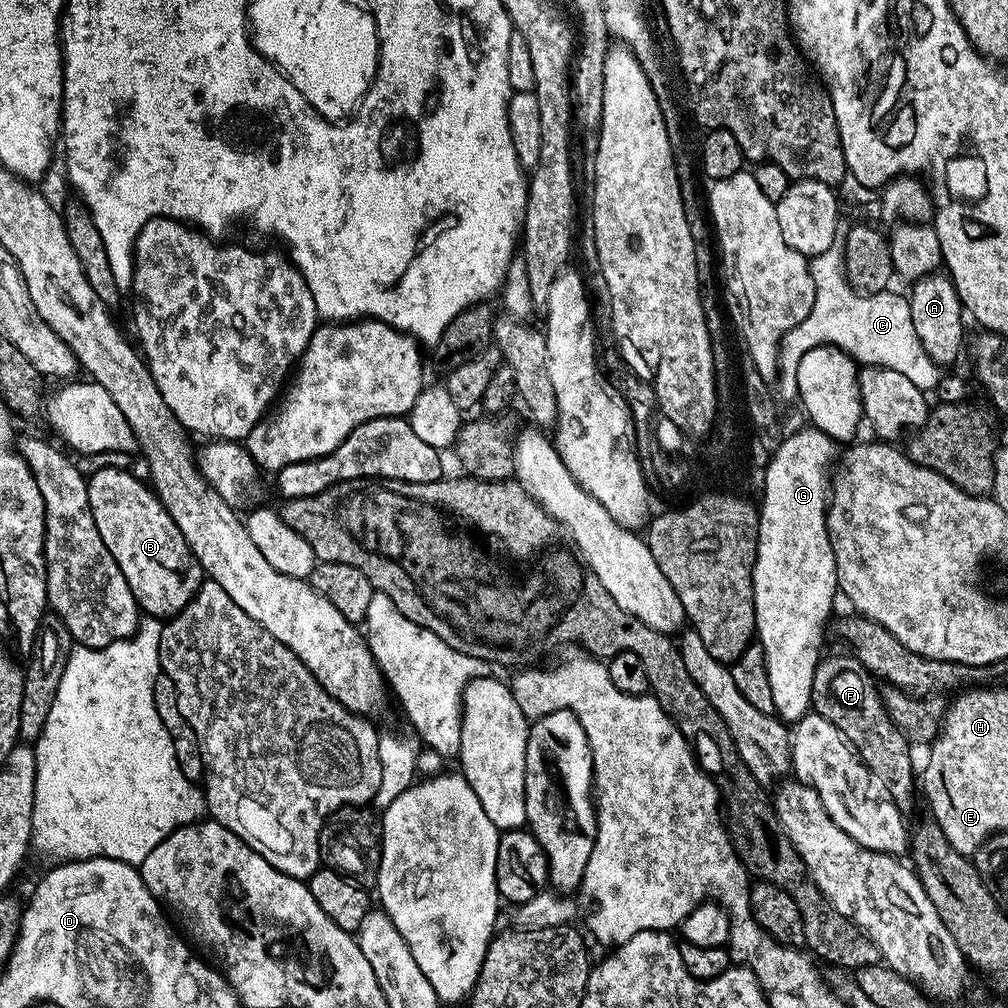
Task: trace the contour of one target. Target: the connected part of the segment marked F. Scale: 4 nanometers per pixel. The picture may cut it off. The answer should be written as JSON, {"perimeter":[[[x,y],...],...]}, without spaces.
{"perimeter":[[[851,655],[832,656],[829,668],[817,667],[812,683],[812,708],[821,715],[846,739],[870,771],[890,790],[890,798],[900,807],[901,813],[908,814],[912,799],[918,796],[918,772],[912,769],[910,741],[890,722],[883,702],[880,701],[878,684],[869,673],[853,666]]]}

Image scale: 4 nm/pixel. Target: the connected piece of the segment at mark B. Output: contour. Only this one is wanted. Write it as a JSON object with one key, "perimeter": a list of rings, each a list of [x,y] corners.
{"perimeter":[[[100,468],[93,476],[87,477],[87,482],[88,501],[90,510],[94,514],[94,526],[98,526],[98,534],[102,534],[102,542],[106,542],[106,550],[114,554],[114,562],[118,562],[141,613],[152,618],[177,616],[196,597],[196,591],[206,577],[202,566],[194,558],[186,538],[182,538],[174,518],[170,518],[159,496],[145,481],[144,485],[138,477],[131,476],[120,468]]]}

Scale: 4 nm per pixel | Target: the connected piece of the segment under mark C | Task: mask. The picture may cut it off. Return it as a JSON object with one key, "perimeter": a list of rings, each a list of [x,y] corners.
{"perimeter":[[[840,238],[836,239],[832,247],[827,248],[822,254],[811,257],[810,267],[816,291],[814,306],[810,306],[810,314],[806,314],[806,318],[802,318],[802,322],[798,322],[798,326],[794,326],[780,340],[778,356],[781,361],[798,361],[802,358],[802,354],[806,354],[806,350],[839,348],[841,352],[848,353],[861,365],[898,370],[898,374],[906,374],[906,378],[910,378],[910,382],[914,382],[914,386],[921,390],[935,389],[942,372],[928,357],[926,350],[922,350],[922,342],[918,342],[918,334],[914,334],[914,322],[910,322],[907,295],[899,296],[895,290],[871,294],[854,291],[844,273],[844,240]]]}

